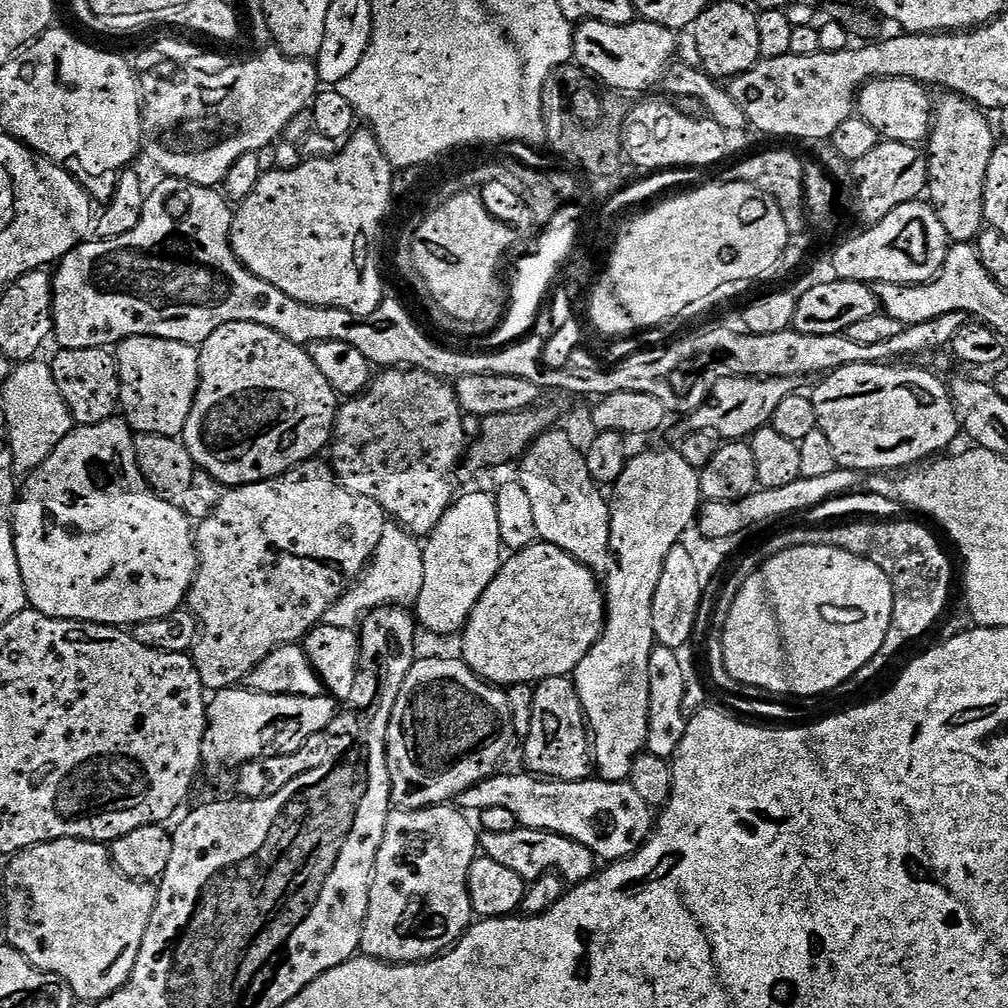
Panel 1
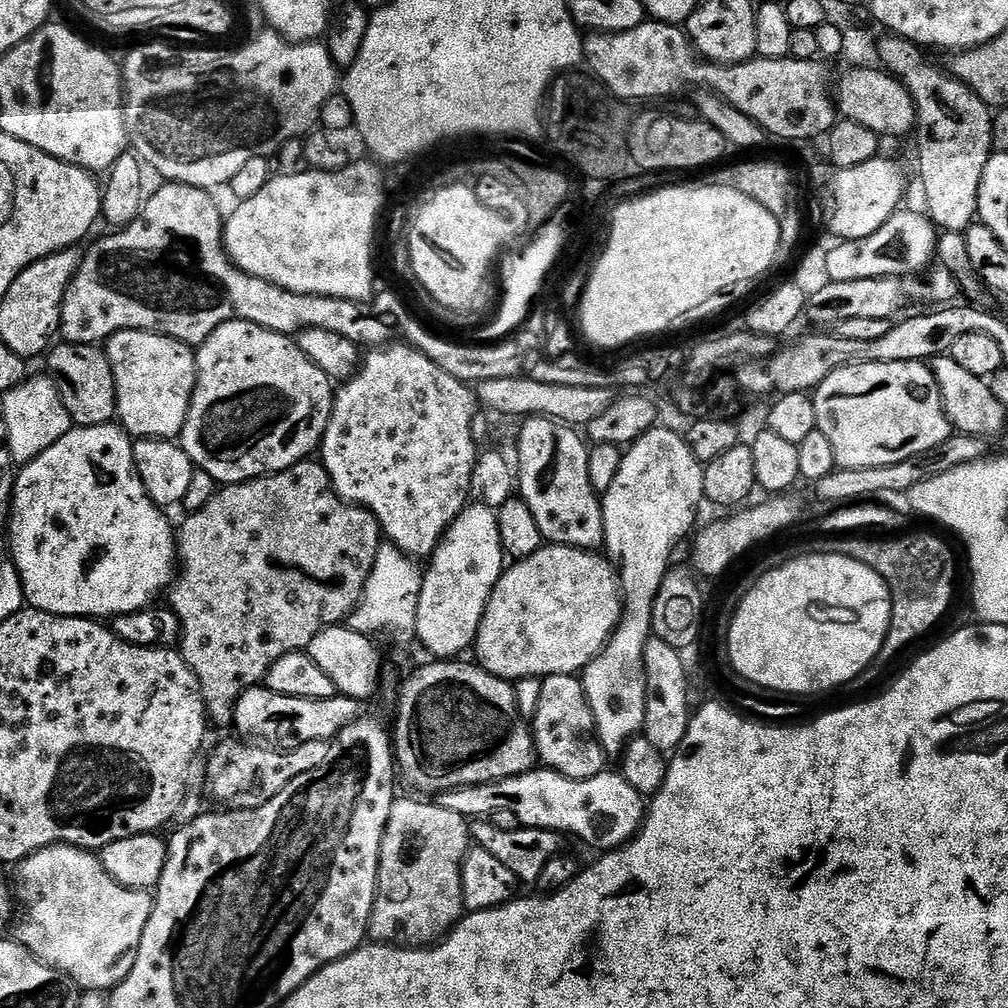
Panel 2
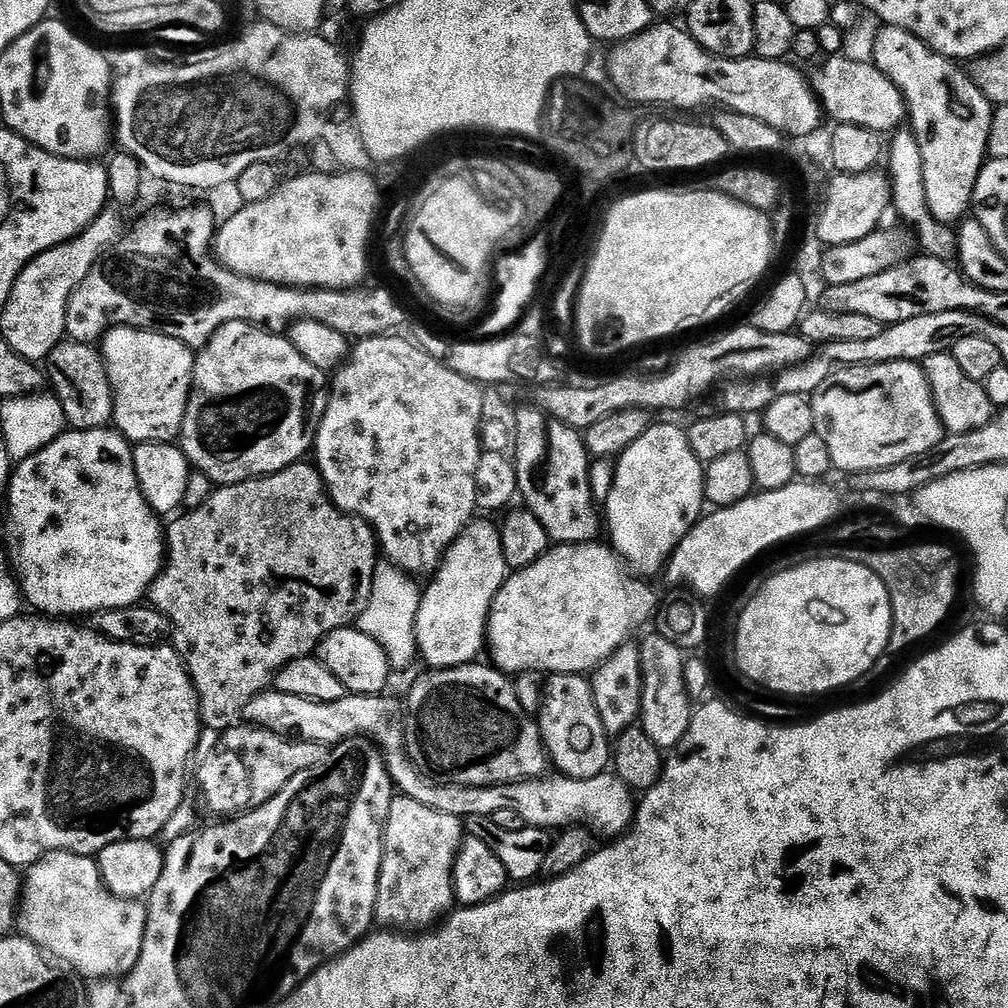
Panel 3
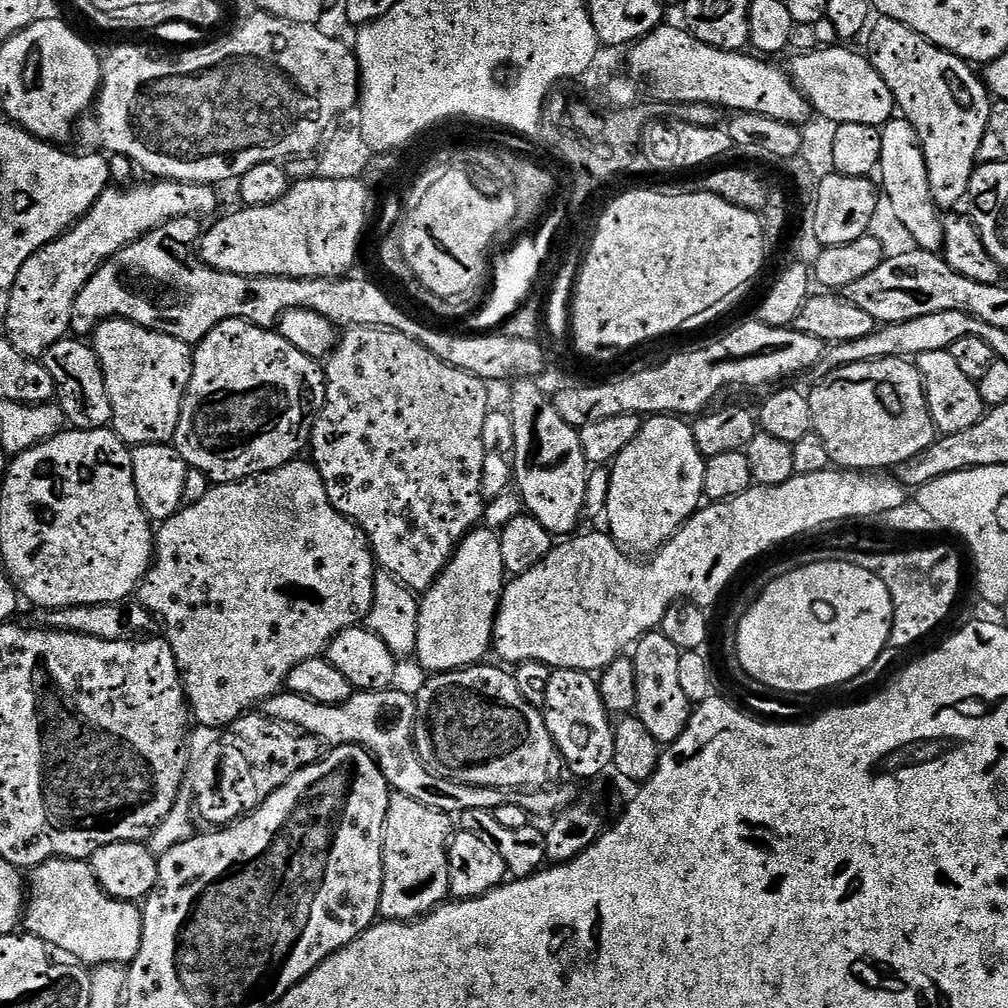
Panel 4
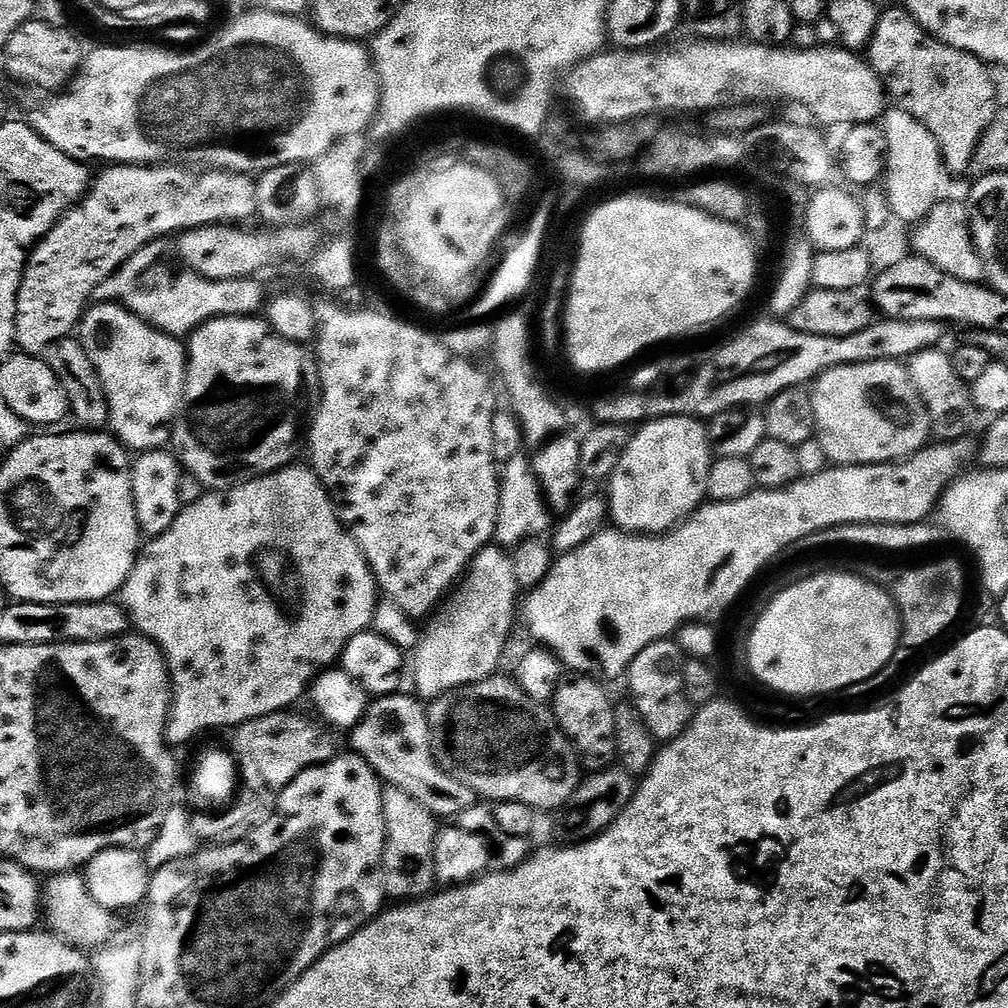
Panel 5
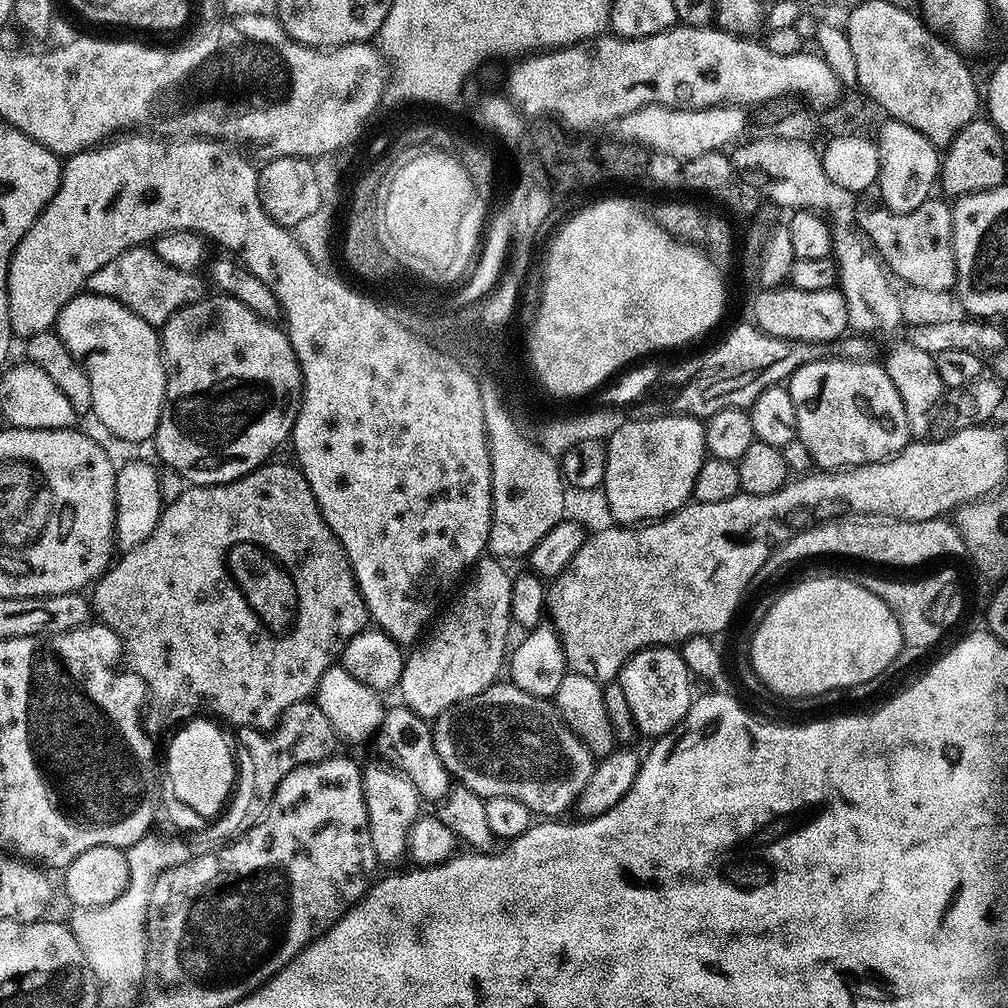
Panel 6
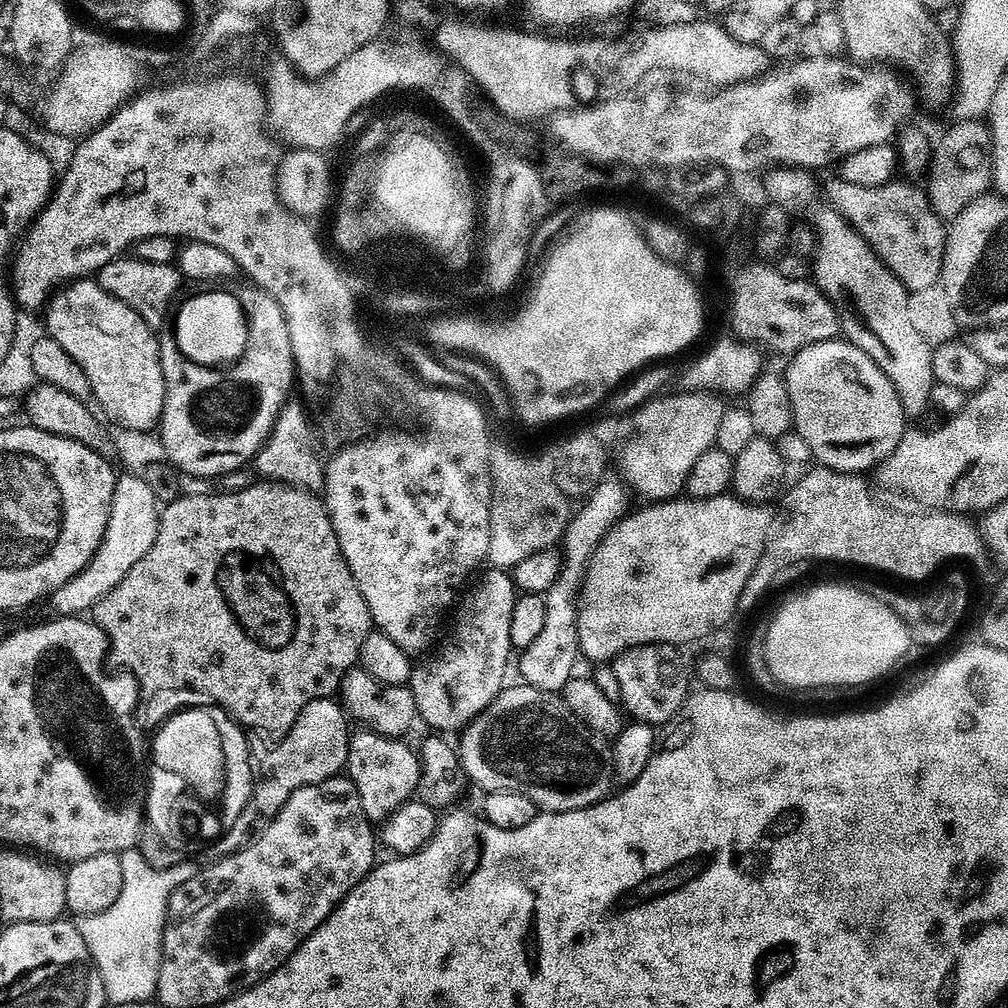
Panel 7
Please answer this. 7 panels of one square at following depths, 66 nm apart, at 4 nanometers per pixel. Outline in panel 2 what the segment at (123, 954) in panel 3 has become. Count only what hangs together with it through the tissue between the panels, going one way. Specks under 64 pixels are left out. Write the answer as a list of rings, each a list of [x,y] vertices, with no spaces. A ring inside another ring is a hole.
[[[53,844],[50,848],[38,850],[34,855],[27,856],[25,860],[15,865],[14,872],[16,872],[14,900],[18,905],[14,912],[14,928],[16,924],[14,939],[17,944],[20,944],[26,950],[30,950],[30,954],[41,960],[43,964],[49,964],[50,967],[56,968],[60,972],[65,972],[75,982],[77,989],[87,990],[92,994],[100,994],[105,990],[111,990],[128,977],[134,962],[138,958],[138,946],[142,942],[142,934],[146,930],[146,922],[150,922],[150,914],[154,903],[154,896],[151,891],[133,890],[133,888],[127,888],[118,882],[114,882],[114,878],[110,878],[110,874],[106,874],[100,857],[95,851],[87,848],[73,848],[70,844]]]

